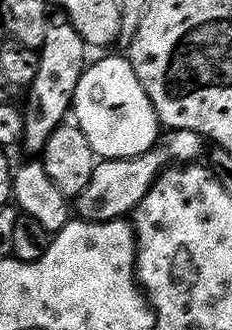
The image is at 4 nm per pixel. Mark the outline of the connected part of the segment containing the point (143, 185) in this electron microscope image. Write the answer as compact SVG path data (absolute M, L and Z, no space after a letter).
M172 129L163 132L154 145L139 157L107 157L94 162L92 179L84 186L84 191L73 198L72 209L84 221L117 221L133 214L134 209L144 199L154 180L162 170L181 167L199 160L204 138L201 133L187 129Z

